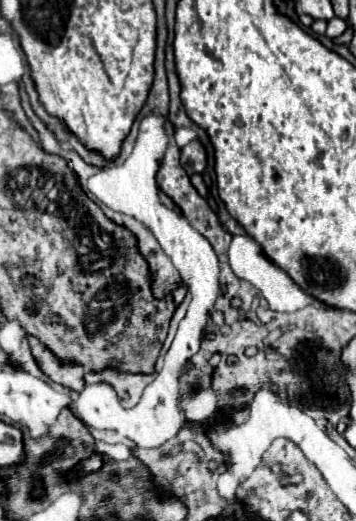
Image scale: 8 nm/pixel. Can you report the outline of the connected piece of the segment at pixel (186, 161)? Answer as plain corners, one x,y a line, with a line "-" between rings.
194,139
186,147
182,147
182,165
188,173
192,171
192,175
202,173
206,169
206,149
198,139

